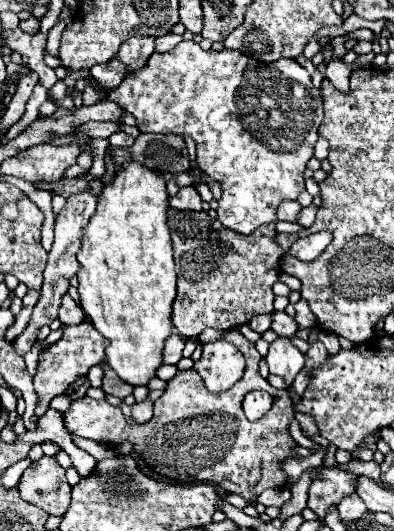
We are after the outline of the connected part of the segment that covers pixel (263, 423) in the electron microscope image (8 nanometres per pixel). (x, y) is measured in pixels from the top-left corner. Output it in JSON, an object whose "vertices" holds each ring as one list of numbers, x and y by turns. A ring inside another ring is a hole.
{"vertices":[[208,328,204,330,198,340,202,344,206,342,216,342,216,340,226,340,230,344,234,344,246,358,246,368,244,368,244,376,224,394,208,394,202,378,192,368,187,371,179,371,166,386,164,394,154,402,154,416,150,422,146,424,134,424,132,418,124,418,120,408,114,408,112,404,108,404,106,400,92,400,88,396,74,400,72,406,64,412,64,422,70,428,72,434,96,440,100,444,110,444,116,446,122,440,130,440,134,444,134,450,146,460,148,466,152,466,156,470,156,474,174,480,174,482,212,482,216,486,220,486,222,490,230,492,230,494,240,494,242,498,254,502,256,496,260,496,266,488,274,488,274,486,284,486,288,480,288,474,282,470,282,462,290,456,294,456,296,450,296,442,290,436,290,424,294,420,294,404,290,400,290,396,284,390,276,390,268,384,266,378,260,376,258,372,258,362,260,362,260,354,254,348,254,344,250,340,246,340,238,328,232,330,216,330,216,328],[250,390,264,390,268,394,274,396,274,404,270,408,270,412,256,420,250,422,246,420,244,412,242,412,242,400]]}

